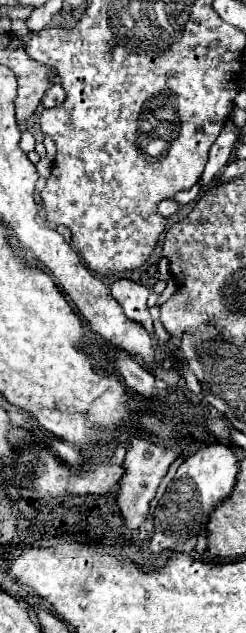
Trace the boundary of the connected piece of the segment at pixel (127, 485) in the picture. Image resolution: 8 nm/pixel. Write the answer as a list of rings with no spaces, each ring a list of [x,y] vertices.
[[[132,439],[126,459],[124,459],[124,469],[126,475],[120,483],[120,509],[122,515],[126,519],[126,525],[130,529],[138,529],[148,513],[148,505],[156,495],[156,489],[160,485],[160,481],[164,479],[164,475],[168,473],[168,467],[172,465],[172,461],[178,457],[176,451],[172,449],[164,449],[158,445],[145,439]]]

